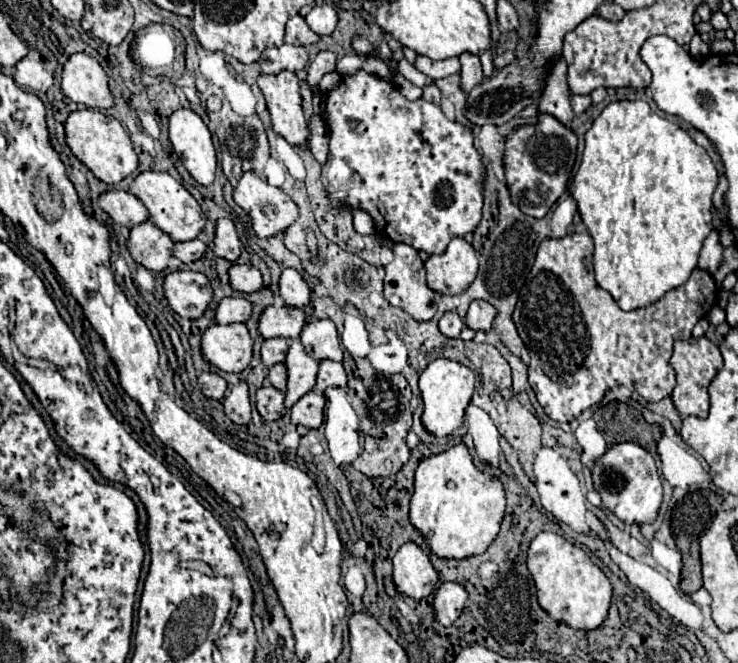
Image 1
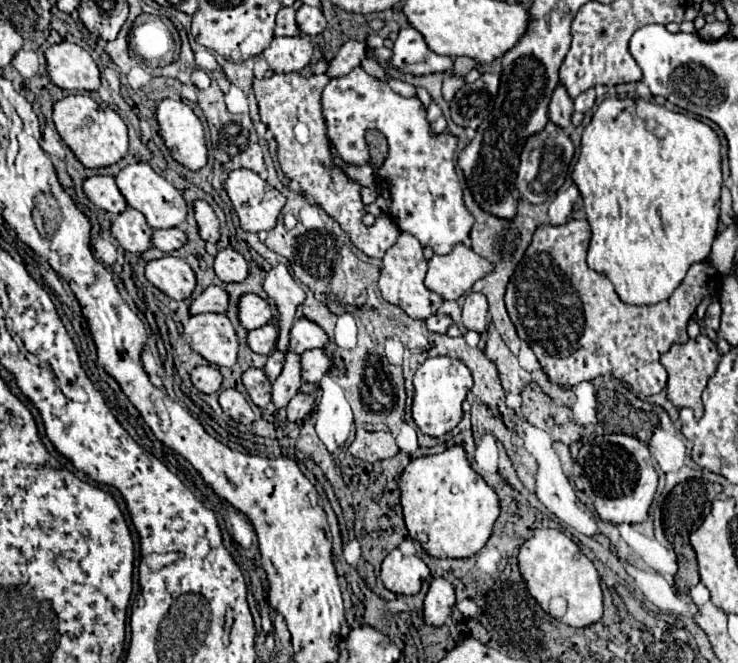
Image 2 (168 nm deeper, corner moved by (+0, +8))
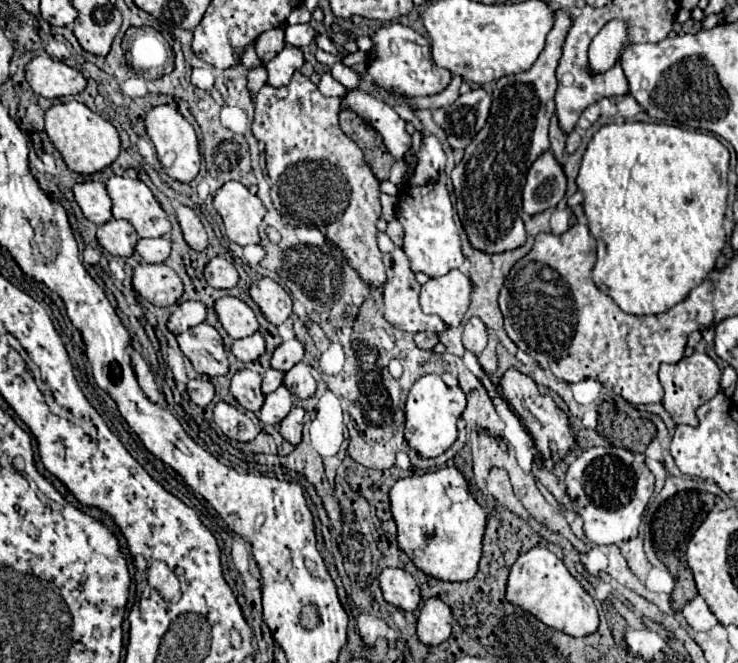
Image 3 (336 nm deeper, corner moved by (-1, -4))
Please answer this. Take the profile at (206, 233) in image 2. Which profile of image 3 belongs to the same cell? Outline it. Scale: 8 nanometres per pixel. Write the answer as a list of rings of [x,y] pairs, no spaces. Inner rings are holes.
[[[179,206],[177,208],[177,220],[181,224],[181,230],[183,230],[183,236],[185,236],[187,244],[197,252],[205,250],[207,244],[209,244],[207,242],[207,232],[205,232],[199,216],[195,214],[195,210],[191,210],[187,206]]]

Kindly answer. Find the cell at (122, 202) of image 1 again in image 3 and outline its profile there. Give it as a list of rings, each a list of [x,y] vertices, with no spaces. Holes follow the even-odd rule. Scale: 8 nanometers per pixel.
[[[103,182],[75,184],[73,192],[75,192],[75,200],[81,206],[85,218],[95,222],[97,226],[101,226],[113,218],[113,214],[111,214],[113,202],[111,202]]]

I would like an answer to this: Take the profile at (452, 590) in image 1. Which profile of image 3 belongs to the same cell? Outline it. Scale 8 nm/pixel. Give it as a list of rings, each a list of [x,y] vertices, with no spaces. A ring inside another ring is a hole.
[[[439,598],[427,600],[417,618],[419,640],[423,644],[437,646],[451,636],[451,628],[453,628],[451,608]]]

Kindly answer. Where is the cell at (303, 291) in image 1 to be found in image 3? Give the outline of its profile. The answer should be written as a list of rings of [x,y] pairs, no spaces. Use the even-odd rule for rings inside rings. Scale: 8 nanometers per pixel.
[[[261,278],[251,286],[249,294],[257,302],[261,312],[267,316],[267,320],[275,326],[283,324],[293,312],[291,296],[273,278]]]

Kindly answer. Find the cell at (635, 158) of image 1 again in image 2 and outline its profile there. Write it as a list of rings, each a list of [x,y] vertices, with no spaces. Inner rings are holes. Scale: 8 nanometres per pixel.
[[[608,98],[598,106],[598,110],[592,116],[592,122],[584,128],[582,150],[580,150],[580,158],[578,158],[576,166],[574,166],[572,178],[574,178],[574,184],[578,186],[578,190],[582,194],[586,216],[588,216],[588,222],[592,226],[592,240],[590,240],[590,250],[588,250],[588,266],[592,270],[596,270],[598,274],[604,274],[614,284],[616,294],[620,296],[622,302],[642,306],[642,304],[656,304],[656,302],[666,300],[678,288],[678,284],[684,280],[688,268],[692,264],[702,262],[702,260],[706,260],[710,256],[712,242],[714,242],[714,238],[718,234],[718,216],[720,216],[720,202],[718,202],[720,200],[720,188],[722,188],[720,162],[722,162],[720,138],[702,120],[696,120],[696,118],[686,116],[686,114],[670,112],[664,106],[646,102],[642,98],[636,98],[636,100],[632,100],[632,98],[624,98],[624,100]]]

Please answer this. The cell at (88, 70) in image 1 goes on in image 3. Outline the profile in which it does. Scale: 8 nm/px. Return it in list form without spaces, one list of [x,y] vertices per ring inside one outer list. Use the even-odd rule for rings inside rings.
[[[37,56],[27,64],[25,78],[35,94],[43,98],[77,96],[87,88],[85,76],[61,60]]]

